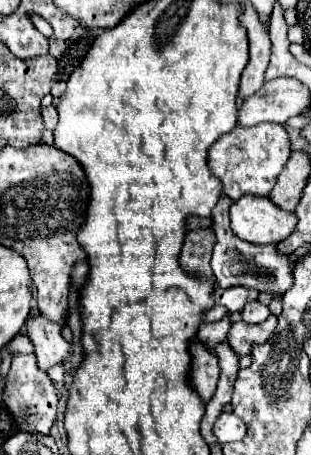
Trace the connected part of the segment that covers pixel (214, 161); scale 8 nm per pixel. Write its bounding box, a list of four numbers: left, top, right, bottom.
[208,123,290,199]

